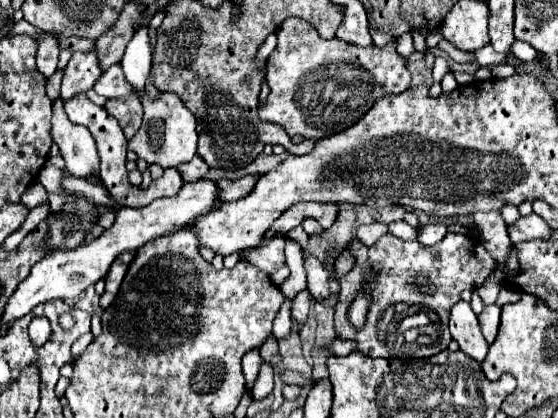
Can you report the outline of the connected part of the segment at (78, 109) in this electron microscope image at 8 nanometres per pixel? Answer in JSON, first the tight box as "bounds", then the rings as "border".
{"bounds":[65,94,181,208],"border":[[[79,94],[75,98],[71,98],[69,102],[65,102],[65,112],[69,116],[69,120],[73,124],[81,124],[85,126],[95,142],[97,142],[97,150],[99,150],[99,156],[101,156],[101,170],[99,170],[99,178],[101,178],[101,184],[107,188],[107,192],[111,194],[111,198],[119,204],[119,206],[131,206],[131,208],[141,208],[141,206],[147,206],[151,204],[153,200],[157,198],[163,198],[163,196],[173,196],[179,188],[181,188],[181,176],[175,168],[167,168],[163,172],[163,176],[159,180],[155,180],[153,184],[149,184],[149,188],[137,188],[137,186],[131,186],[129,180],[127,180],[127,168],[125,168],[125,154],[127,154],[127,140],[121,132],[121,126],[117,124],[117,120],[113,116],[109,116],[105,112],[105,108],[93,104],[85,94]]]}

